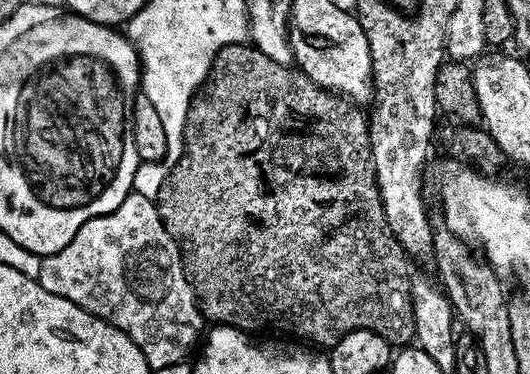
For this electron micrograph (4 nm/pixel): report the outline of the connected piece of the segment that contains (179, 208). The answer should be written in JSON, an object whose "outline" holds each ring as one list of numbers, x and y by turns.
{"outline":[[247,42,227,44,222,48,209,66,210,72,207,93,197,97,187,108,187,125,183,127,181,137,183,153,175,165,170,165,167,180,161,186,157,201,161,222,165,230,169,230,173,242,177,242,179,253,183,255,187,281,191,283,204,317,212,325,242,328,252,334,262,333,263,327,292,332,295,335,292,337,315,346,334,346,353,330,369,330,373,334,381,334,381,338,385,338,392,346,410,345,415,338,411,301,413,271,407,265,409,257,406,250,397,242,393,230,389,230,389,222,385,218,381,194,375,181,375,168,371,164,371,134,364,109,336,96,327,88,317,86,298,67,265,58,259,48]]}

